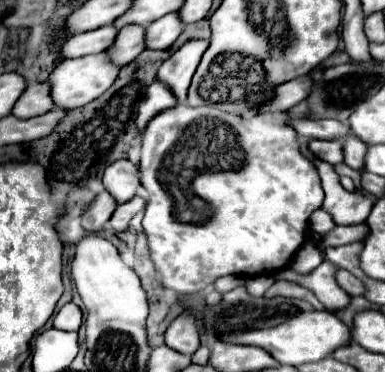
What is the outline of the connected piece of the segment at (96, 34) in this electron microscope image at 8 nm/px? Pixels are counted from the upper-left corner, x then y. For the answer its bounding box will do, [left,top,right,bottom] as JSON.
[59,26,117,58]

